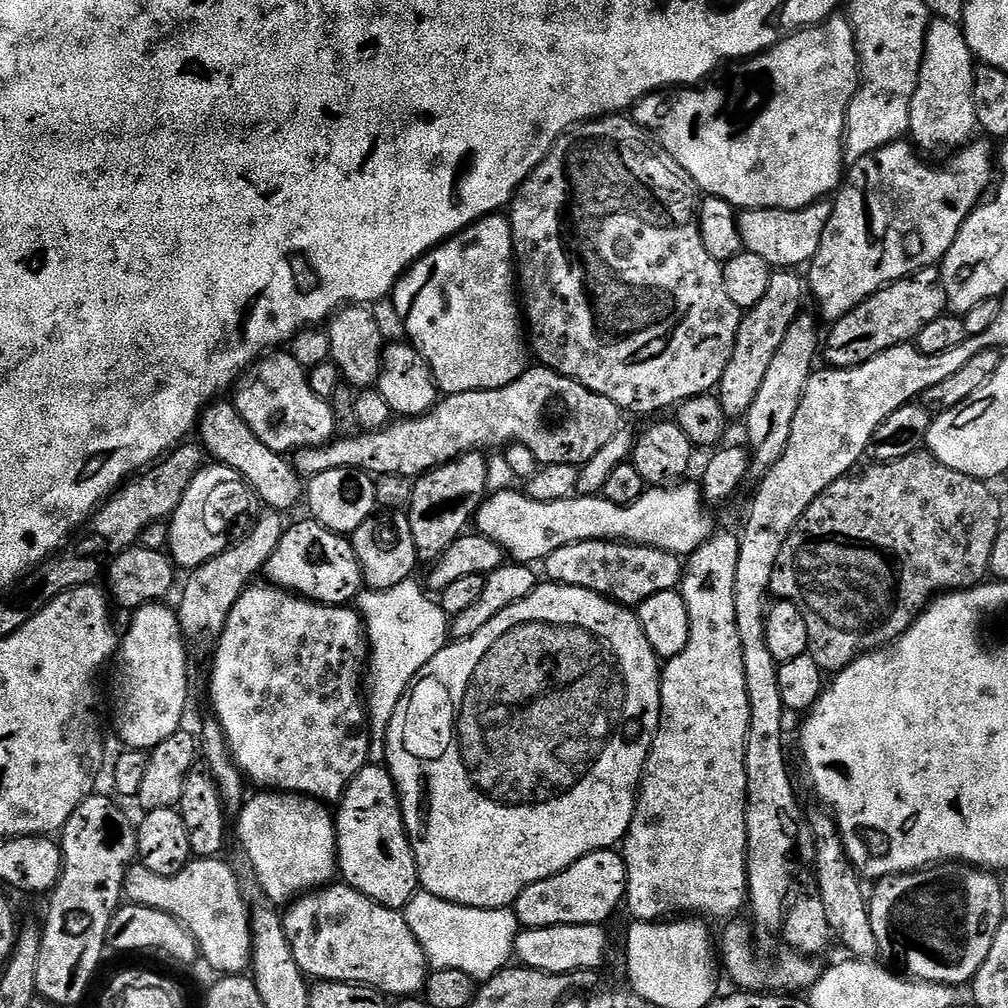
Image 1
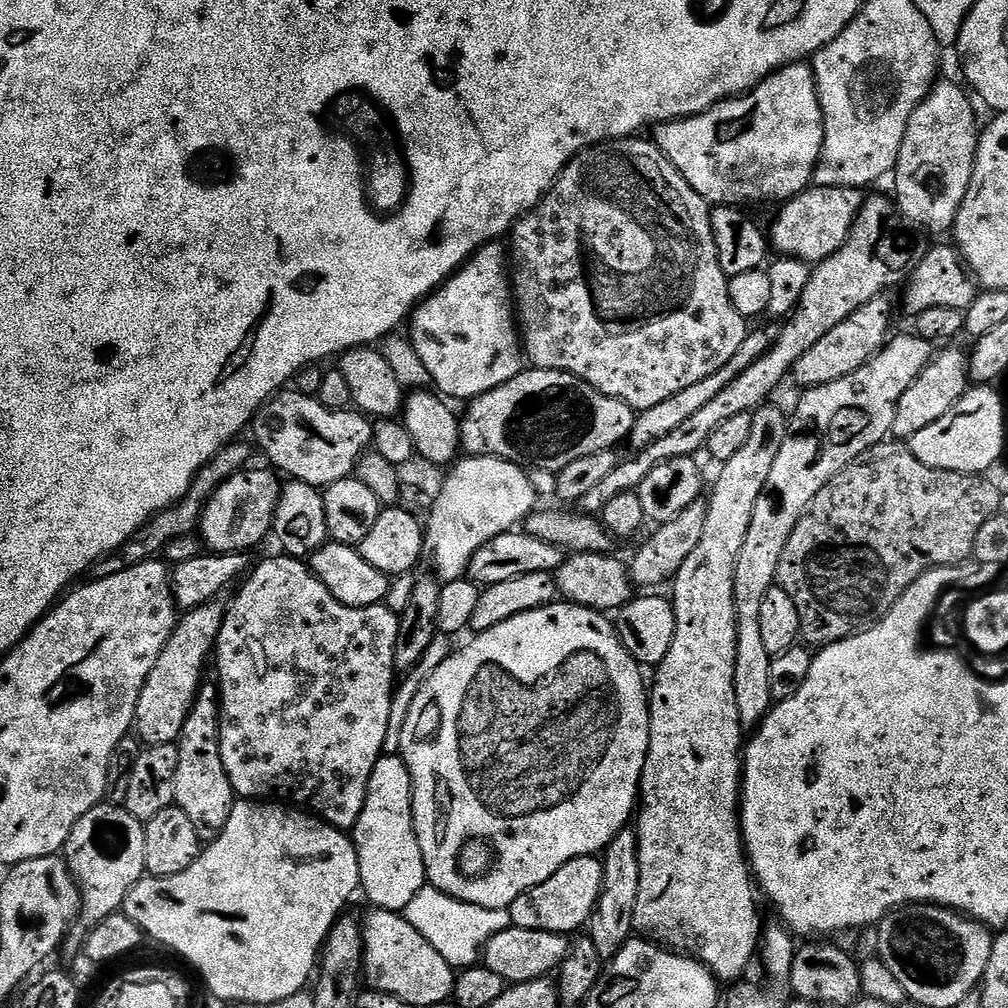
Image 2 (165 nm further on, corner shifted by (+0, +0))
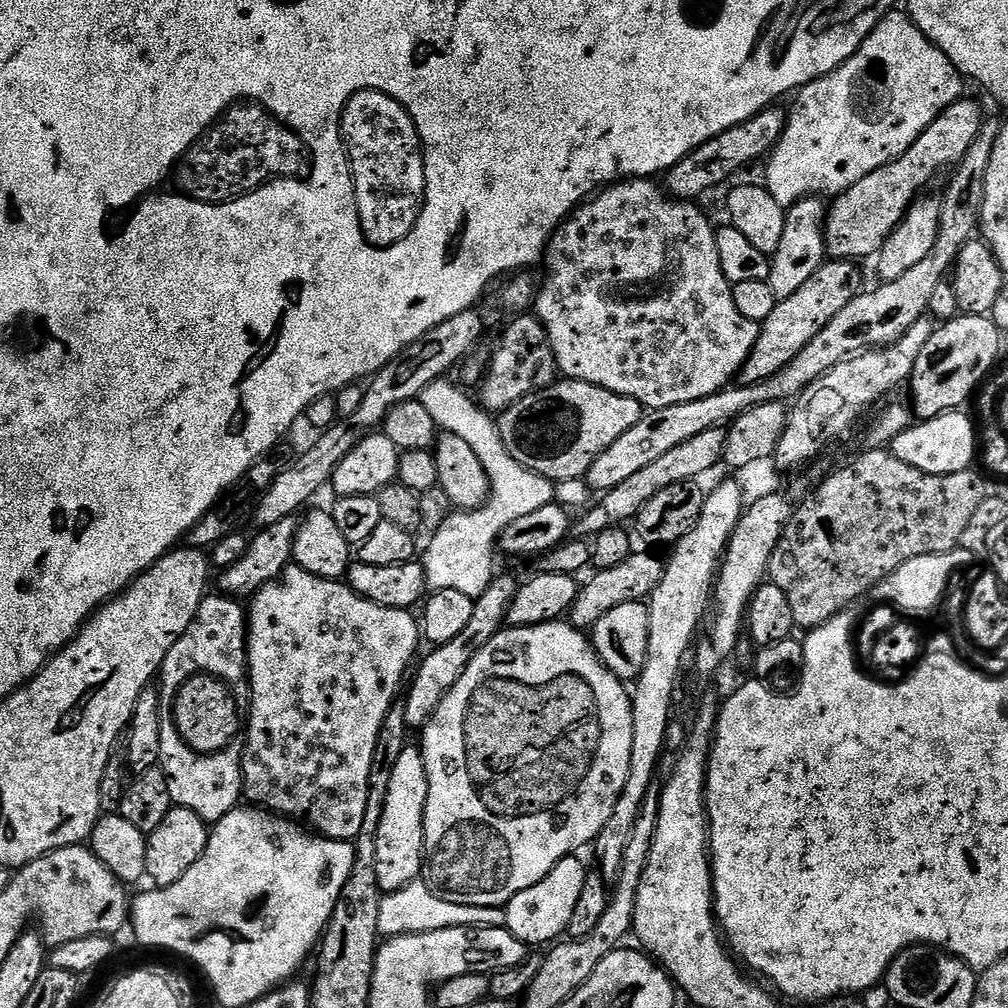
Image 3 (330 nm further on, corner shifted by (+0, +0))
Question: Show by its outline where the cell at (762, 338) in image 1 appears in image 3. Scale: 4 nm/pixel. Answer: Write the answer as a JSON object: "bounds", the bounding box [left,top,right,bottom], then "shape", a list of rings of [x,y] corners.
{"bounds":[768,196,828,300],"shape":[[[809,196],[806,200],[799,200],[793,208],[786,212],[786,230],[782,230],[782,242],[778,245],[778,250],[772,253],[772,269],[768,285],[774,290],[777,300],[790,298],[794,290],[799,290],[807,280],[810,274],[814,274],[826,262],[826,245],[824,242],[824,225],[828,223],[828,208],[825,201],[819,196]]]}

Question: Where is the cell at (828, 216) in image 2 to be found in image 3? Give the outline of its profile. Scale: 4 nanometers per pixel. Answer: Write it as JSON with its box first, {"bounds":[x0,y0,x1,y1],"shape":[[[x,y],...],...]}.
{"bounds":[824,98,986,262],"shape":[[[961,98],[946,110],[919,136],[894,162],[874,170],[862,182],[850,186],[831,201],[828,208],[828,223],[824,225],[824,242],[829,257],[837,260],[861,262],[869,256],[875,257],[884,248],[884,243],[903,223],[909,208],[921,195],[920,192],[939,172],[955,169],[964,160],[964,155],[978,138],[980,127],[986,123],[986,116],[976,100]]]}

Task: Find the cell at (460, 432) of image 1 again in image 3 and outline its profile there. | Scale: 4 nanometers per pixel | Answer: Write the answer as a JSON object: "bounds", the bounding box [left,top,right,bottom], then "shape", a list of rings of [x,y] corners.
{"bounds":[498,378,645,482],"shape":[[[560,378],[555,384],[549,384],[547,388],[531,392],[530,395],[514,402],[514,406],[499,413],[498,423],[504,445],[510,450],[514,459],[522,462],[522,466],[537,472],[539,476],[555,482],[587,477],[592,463],[607,448],[614,446],[614,442],[618,442],[618,438],[622,438],[622,434],[626,434],[630,426],[637,424],[645,411],[644,405],[629,396],[614,394],[610,390],[581,380]]]}

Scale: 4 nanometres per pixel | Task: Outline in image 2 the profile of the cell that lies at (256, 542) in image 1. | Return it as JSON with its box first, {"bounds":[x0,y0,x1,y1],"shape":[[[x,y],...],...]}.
{"bounds":[134,602,225,748],"shape":[[[213,602],[187,609],[177,619],[176,629],[170,634],[162,654],[158,654],[158,662],[154,662],[154,670],[150,670],[138,694],[134,732],[141,745],[153,748],[179,741],[182,726],[196,701],[196,694],[205,683],[204,667],[207,664],[209,667],[213,659],[225,611],[223,603]]]}

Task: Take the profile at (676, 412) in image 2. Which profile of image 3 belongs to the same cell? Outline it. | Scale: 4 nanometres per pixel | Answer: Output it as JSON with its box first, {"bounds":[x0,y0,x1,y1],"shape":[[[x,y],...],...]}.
{"bounds":[739,259,862,384],"shape":[[[829,259],[818,271],[810,274],[807,282],[799,290],[794,290],[790,298],[777,300],[770,318],[760,324],[760,337],[750,358],[740,367],[739,383],[761,384],[774,378],[778,370],[790,366],[790,362],[794,362],[794,358],[798,358],[798,354],[802,354],[802,350],[806,350],[806,346],[810,346],[810,342],[814,342],[814,338],[838,318],[850,301],[860,295],[862,285],[856,268],[859,267],[853,261]]]}

